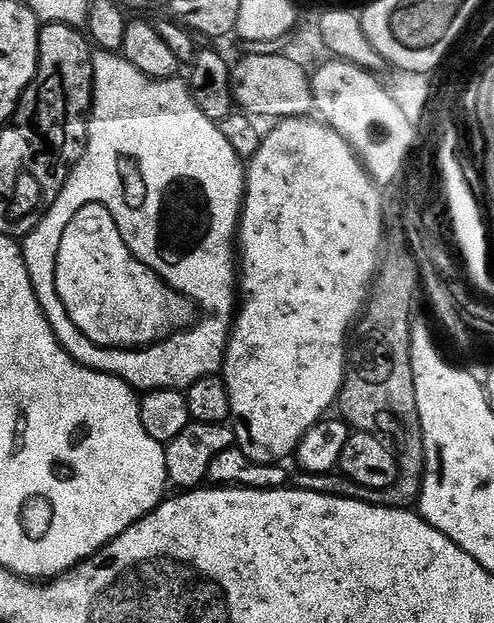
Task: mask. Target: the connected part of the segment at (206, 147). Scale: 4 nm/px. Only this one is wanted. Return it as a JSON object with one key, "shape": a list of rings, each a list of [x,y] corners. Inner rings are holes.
{"shape":[[[98,50],[94,54],[93,109],[89,116],[89,140],[85,146],[85,152],[83,153],[83,157],[73,166],[73,172],[69,174],[65,188],[61,190],[59,197],[49,206],[49,212],[41,218],[39,225],[33,232],[24,236],[23,239],[25,264],[29,270],[31,285],[35,289],[39,305],[43,309],[43,313],[55,333],[55,337],[63,345],[63,349],[67,349],[69,356],[76,363],[80,363],[81,366],[90,367],[92,371],[102,371],[108,375],[119,377],[123,382],[128,383],[130,387],[141,393],[148,393],[150,391],[181,391],[182,389],[187,389],[191,384],[203,377],[218,374],[225,366],[225,350],[229,344],[229,333],[231,324],[235,318],[235,308],[239,303],[239,263],[235,258],[235,240],[237,238],[237,228],[241,221],[241,204],[245,201],[246,164],[235,153],[235,149],[231,149],[231,144],[228,143],[227,137],[223,137],[220,126],[214,123],[212,119],[203,117],[203,109],[199,109],[199,105],[195,105],[188,86],[182,80],[180,83],[179,80],[180,78],[177,77],[172,79],[152,79],[151,77],[147,77],[143,73],[139,73],[139,69],[135,69],[135,65],[128,63],[125,56],[120,53]],[[86,203],[98,203],[101,206],[105,206],[110,211],[111,217],[115,219],[119,233],[122,234],[123,241],[126,242],[131,253],[143,265],[149,266],[167,286],[173,287],[178,294],[192,301],[200,310],[202,307],[210,315],[210,319],[203,320],[201,324],[198,322],[196,325],[190,326],[186,330],[178,331],[177,334],[161,342],[157,342],[152,346],[142,347],[138,350],[117,350],[115,348],[97,347],[96,344],[80,332],[79,328],[73,323],[70,323],[67,311],[63,307],[63,302],[59,299],[59,293],[56,292],[56,257],[59,253],[60,241],[63,240],[63,233],[67,229],[68,222],[75,216],[75,213],[79,212],[81,206]]]}

